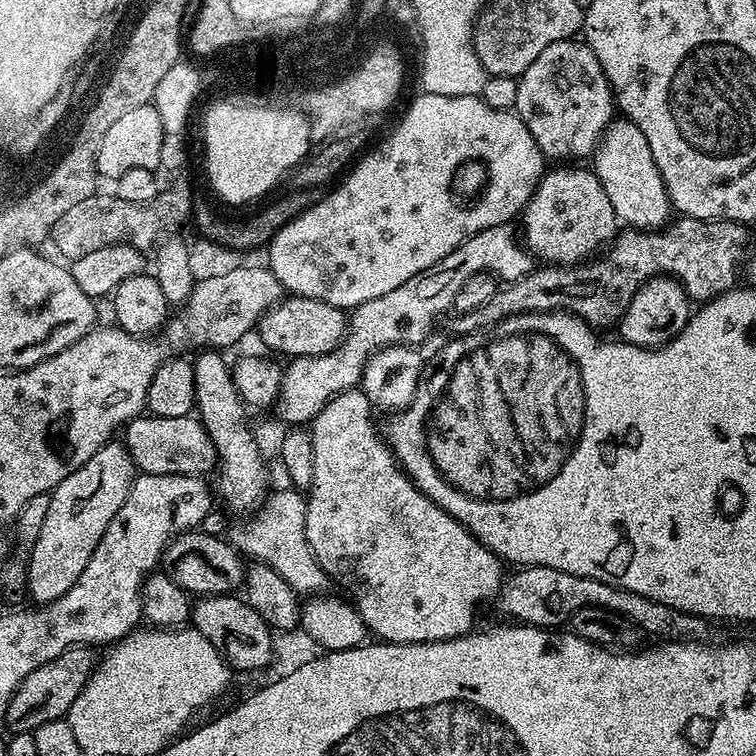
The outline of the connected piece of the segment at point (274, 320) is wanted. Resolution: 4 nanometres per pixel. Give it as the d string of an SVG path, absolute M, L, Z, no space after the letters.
M289 295L266 312L258 325L260 340L272 352L281 352L284 358L294 356L321 356L340 345L348 331L346 312L321 300Z

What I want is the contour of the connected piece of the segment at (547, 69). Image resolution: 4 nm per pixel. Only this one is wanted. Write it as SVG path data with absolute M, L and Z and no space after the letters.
M573 38L563 40L562 42L554 42L550 46L546 46L546 50L542 50L542 54L538 54L538 58L534 58L534 62L530 62L530 66L518 78L518 102L514 109L516 115L522 118L522 122L526 122L526 130L530 130L530 134L534 134L534 142L538 142L538 146L544 151L545 157L556 159L556 162L580 162L583 156L591 157L595 153L596 145L600 143L600 137L604 135L609 124L614 119L614 97L612 94L612 85L608 83L608 76L602 70L602 66L598 62L598 58L588 49L588 45L579 39Z

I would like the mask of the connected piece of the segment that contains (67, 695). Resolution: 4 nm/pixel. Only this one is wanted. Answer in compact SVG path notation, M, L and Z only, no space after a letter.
M86 646L70 648L59 655L58 658L52 659L40 667L36 667L35 670L23 680L18 691L10 698L8 709L3 717L6 723L12 727L11 731L13 733L33 731L39 725L44 725L48 721L63 719L67 715L70 706L73 705L76 697L80 696L86 682L92 675L92 669L96 665L96 656L95 654L93 656L91 652L93 651Z

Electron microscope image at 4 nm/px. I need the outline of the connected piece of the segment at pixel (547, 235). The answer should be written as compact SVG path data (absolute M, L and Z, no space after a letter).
M556 166L553 172L545 171L532 201L523 210L523 243L545 265L575 266L591 261L617 235L614 206L610 206L601 180L595 171L580 167L584 166Z

